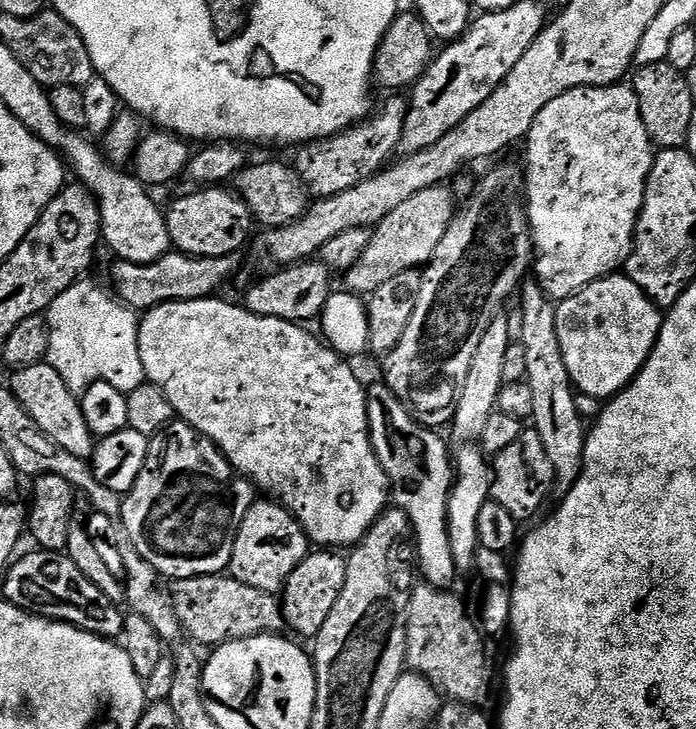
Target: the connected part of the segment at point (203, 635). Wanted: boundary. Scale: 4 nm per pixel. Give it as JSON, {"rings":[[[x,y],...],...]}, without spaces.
{"rings":[[[230,574],[195,576],[175,581],[171,587],[172,605],[176,608],[180,627],[193,636],[191,639],[197,645],[219,646],[251,636],[270,636],[285,631],[284,611],[280,609],[279,599],[266,590],[254,590],[254,586],[238,582]]]}

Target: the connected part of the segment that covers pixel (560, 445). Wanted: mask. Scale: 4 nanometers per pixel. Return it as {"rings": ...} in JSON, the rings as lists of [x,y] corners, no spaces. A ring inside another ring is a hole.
{"rings":[[[539,282],[525,283],[519,289],[519,300],[518,311],[522,314],[519,343],[526,350],[526,379],[530,391],[534,393],[531,423],[546,446],[546,454],[550,454],[550,462],[554,462],[555,487],[565,494],[578,482],[584,468],[586,421],[578,414],[576,392],[566,370],[566,358],[562,358],[562,342],[558,340],[557,301],[548,295],[544,285]]]}

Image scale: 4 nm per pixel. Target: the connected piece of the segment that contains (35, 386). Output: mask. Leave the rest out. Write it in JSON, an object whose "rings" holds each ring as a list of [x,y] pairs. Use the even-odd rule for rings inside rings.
{"rings":[[[47,362],[31,364],[25,368],[17,368],[11,373],[10,387],[18,402],[34,418],[34,422],[42,430],[42,434],[49,436],[62,450],[70,450],[74,458],[91,461],[94,447],[94,437],[90,426],[86,426],[86,418],[82,414],[82,406],[77,393],[66,386],[62,374],[54,370],[54,366]]]}

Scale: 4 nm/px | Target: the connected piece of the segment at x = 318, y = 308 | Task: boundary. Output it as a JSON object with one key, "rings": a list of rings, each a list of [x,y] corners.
{"rings":[[[319,259],[305,260],[302,264],[281,267],[273,276],[260,280],[242,299],[243,307],[262,318],[282,318],[293,322],[309,322],[323,313],[329,296],[334,291],[333,273]]]}

